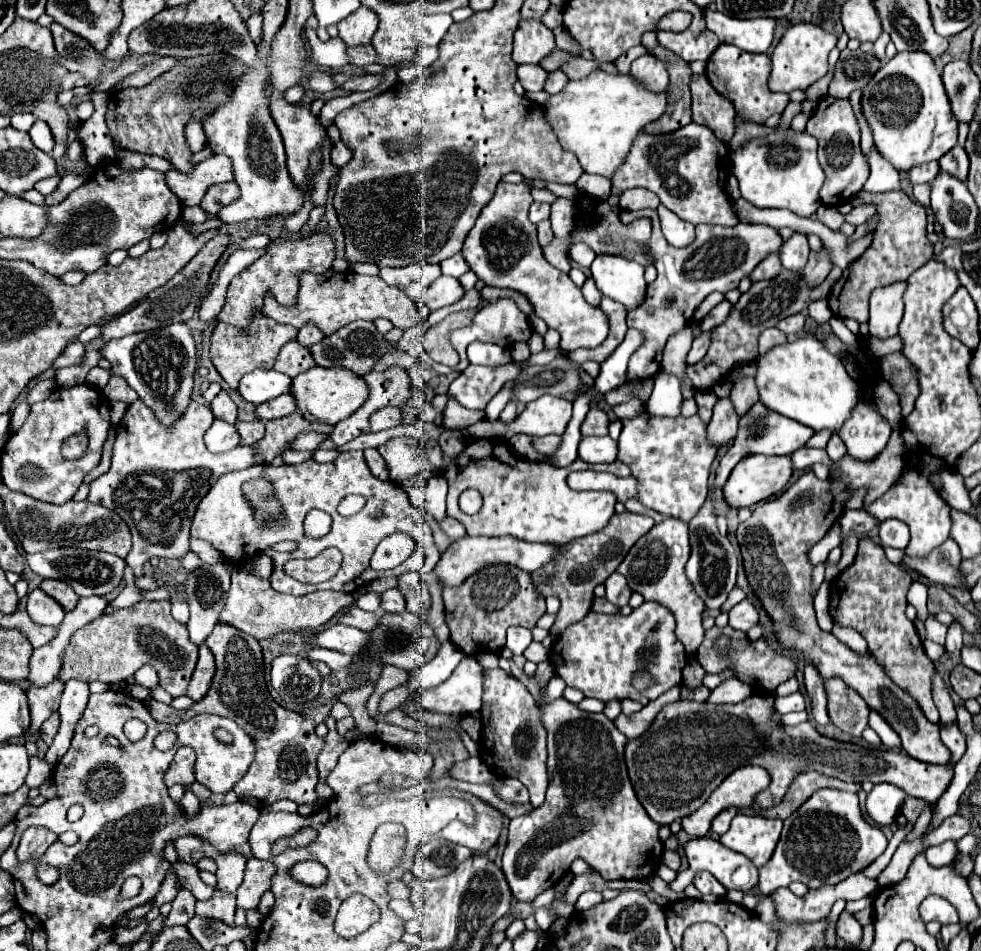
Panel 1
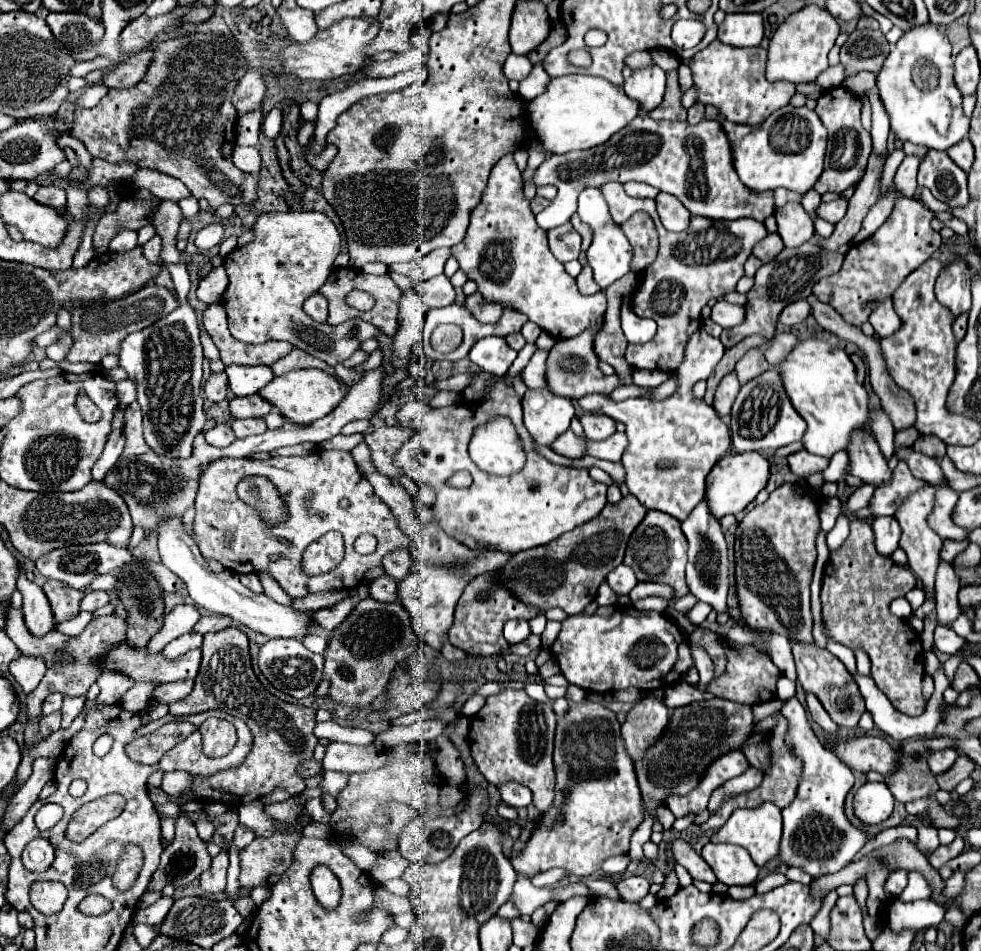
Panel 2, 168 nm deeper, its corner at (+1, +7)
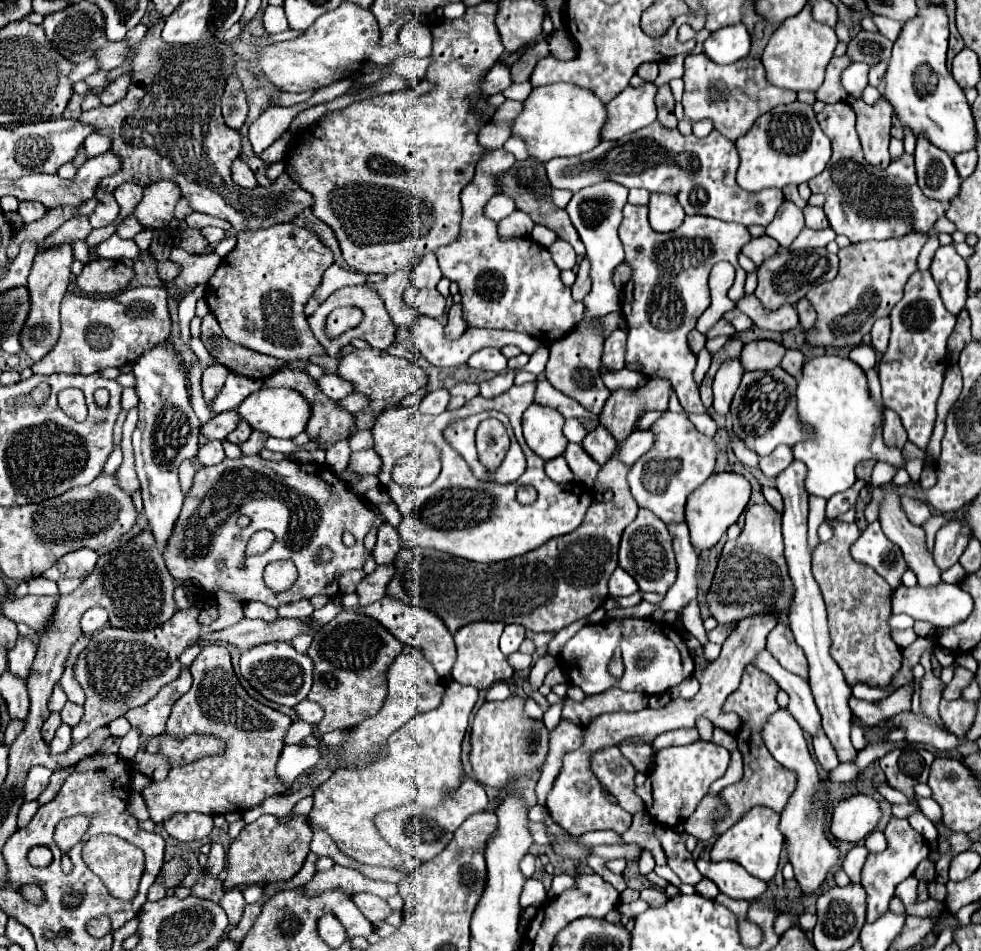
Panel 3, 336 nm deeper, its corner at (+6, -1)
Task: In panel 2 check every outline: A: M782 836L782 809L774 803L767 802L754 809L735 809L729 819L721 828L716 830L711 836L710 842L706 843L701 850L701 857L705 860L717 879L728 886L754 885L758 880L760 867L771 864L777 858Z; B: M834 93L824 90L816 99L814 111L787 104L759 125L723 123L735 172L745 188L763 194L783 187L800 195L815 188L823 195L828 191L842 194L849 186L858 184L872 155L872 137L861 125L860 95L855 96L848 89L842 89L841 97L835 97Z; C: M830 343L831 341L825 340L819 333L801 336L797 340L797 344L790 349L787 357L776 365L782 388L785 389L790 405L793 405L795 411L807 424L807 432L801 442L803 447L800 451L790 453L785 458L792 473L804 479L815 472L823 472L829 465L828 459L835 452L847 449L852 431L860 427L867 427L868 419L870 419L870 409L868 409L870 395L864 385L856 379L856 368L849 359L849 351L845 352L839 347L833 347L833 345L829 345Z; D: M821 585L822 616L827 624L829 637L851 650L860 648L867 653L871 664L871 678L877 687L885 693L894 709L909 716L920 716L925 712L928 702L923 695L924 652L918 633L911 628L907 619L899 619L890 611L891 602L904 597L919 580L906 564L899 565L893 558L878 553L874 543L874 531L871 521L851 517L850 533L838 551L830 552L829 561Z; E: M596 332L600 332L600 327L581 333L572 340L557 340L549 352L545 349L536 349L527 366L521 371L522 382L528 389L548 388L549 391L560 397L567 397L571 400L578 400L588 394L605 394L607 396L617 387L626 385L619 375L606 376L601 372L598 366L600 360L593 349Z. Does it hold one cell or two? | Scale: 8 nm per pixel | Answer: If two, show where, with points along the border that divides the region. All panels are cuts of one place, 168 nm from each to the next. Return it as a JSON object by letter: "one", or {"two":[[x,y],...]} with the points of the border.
{"A":{"two":[[710,842],[739,844],[748,852],[752,860],[759,867]]},"B":{"two":[[814,109],[815,114],[827,131],[823,168],[814,187]]},"C":{"two":[[802,447],[808,452],[821,454],[828,458]]},"D":"one","E":{"two":[[548,352],[545,359],[543,376],[547,387]]}}

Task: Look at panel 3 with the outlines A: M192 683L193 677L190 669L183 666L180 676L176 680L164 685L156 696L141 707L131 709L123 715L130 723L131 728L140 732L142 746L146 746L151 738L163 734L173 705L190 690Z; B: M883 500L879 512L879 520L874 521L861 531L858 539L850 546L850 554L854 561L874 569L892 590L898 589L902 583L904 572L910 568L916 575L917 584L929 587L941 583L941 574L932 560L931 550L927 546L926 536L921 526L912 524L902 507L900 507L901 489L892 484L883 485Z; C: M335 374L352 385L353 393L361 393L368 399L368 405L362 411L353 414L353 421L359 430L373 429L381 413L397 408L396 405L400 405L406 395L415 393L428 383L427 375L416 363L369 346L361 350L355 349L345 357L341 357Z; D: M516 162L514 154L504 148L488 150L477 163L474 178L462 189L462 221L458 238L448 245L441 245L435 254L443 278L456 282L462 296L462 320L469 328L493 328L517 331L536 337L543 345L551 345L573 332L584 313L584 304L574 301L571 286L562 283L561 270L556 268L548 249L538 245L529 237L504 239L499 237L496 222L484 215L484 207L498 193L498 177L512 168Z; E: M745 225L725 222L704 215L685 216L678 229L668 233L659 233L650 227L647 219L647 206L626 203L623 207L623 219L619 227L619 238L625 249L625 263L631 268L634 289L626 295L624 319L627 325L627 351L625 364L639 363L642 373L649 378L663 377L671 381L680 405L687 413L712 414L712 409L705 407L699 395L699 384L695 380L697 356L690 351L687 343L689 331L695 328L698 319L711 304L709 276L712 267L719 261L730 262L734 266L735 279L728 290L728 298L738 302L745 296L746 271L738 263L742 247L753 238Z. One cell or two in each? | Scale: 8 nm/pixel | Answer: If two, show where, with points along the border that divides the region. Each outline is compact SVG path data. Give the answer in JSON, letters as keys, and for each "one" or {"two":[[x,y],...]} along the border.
{"A":"one","B":{"two":[[879,520],[878,522],[883,532],[901,551],[903,559],[909,567]]},"C":"one","D":"one","E":"one"}

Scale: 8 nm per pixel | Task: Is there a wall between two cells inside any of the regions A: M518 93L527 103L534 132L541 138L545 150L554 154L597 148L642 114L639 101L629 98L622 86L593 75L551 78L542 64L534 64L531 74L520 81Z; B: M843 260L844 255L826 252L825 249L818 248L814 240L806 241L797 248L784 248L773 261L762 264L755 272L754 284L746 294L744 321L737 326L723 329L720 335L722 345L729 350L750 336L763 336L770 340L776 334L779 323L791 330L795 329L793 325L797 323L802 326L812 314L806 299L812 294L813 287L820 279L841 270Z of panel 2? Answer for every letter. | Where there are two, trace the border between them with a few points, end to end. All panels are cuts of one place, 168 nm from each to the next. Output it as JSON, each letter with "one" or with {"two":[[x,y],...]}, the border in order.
{"A":{"two":[[551,78],[544,91],[527,103]]},"B":{"two":[[805,300],[800,299],[790,303],[777,317],[779,322]]}}

